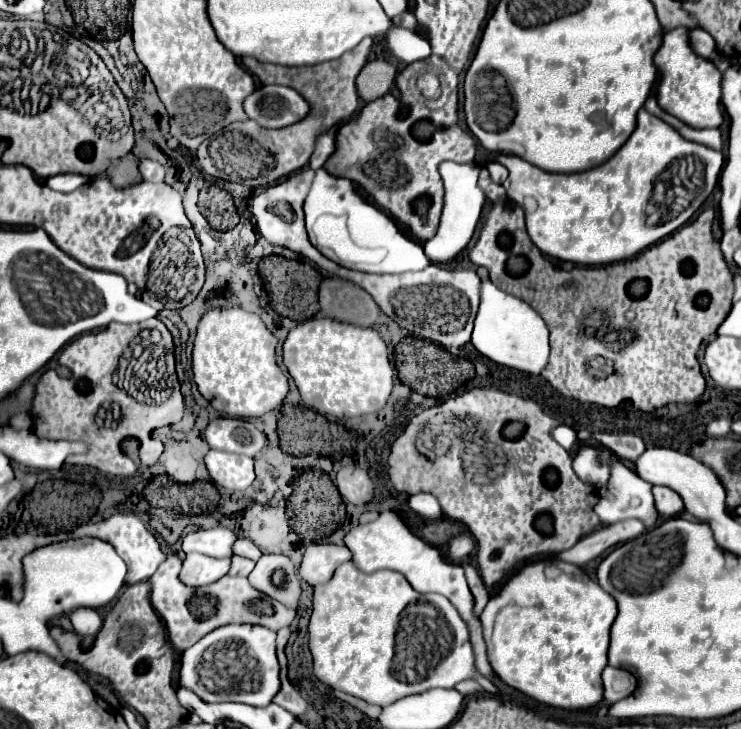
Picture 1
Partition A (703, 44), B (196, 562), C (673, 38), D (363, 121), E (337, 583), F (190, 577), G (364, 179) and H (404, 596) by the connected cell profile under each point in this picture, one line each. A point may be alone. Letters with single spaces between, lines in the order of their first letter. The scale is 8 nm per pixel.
A
B F
C
D G
E H

